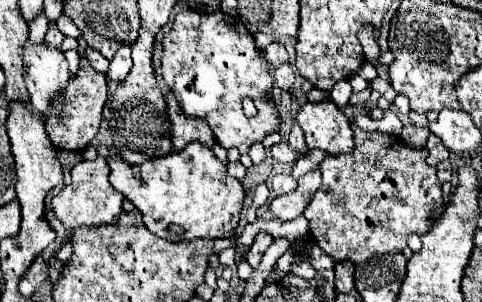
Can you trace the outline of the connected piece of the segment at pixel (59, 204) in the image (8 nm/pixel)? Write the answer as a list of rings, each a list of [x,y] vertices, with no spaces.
[[[96,158],[88,162],[80,162],[72,168],[72,184],[64,186],[54,198],[52,206],[56,216],[62,220],[66,228],[78,228],[78,226],[100,226],[100,224],[114,224],[116,218],[122,212],[122,200],[124,196],[112,188],[108,182],[110,166],[106,158]]]

